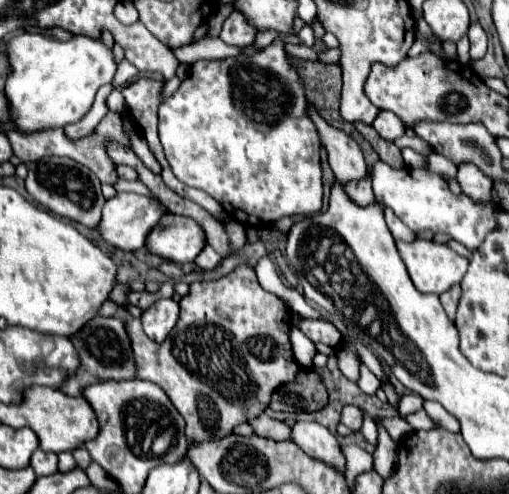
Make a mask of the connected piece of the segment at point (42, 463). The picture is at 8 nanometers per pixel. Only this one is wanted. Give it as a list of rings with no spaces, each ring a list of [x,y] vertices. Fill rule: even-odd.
[[[38,449],[32,455],[30,465],[32,465],[32,469],[36,471],[38,477],[42,477],[42,475],[54,475],[56,469],[58,469],[58,455],[56,453],[46,453],[46,451]]]

